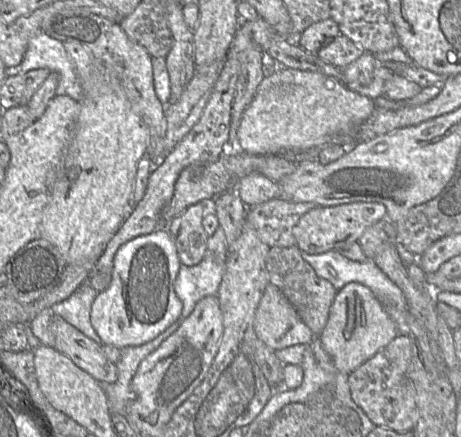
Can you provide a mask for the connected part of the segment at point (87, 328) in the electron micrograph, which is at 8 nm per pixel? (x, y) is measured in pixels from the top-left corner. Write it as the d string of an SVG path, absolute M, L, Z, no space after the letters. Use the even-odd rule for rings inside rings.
M89 284L80 285L67 299L52 305L51 310L97 344L104 345L90 320L97 294Z

